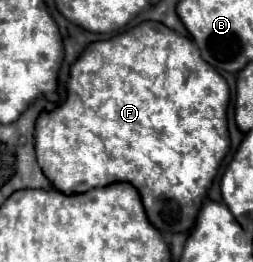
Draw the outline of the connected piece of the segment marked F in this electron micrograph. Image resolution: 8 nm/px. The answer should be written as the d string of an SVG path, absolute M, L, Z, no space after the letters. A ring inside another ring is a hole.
M142 22L110 40L90 44L72 64L66 88L68 98L52 112L40 114L36 122L36 156L52 186L58 192L82 194L114 182L128 182L142 196L146 216L154 228L172 234L192 230L230 146L226 124L228 84L202 60L194 42L160 22Z

